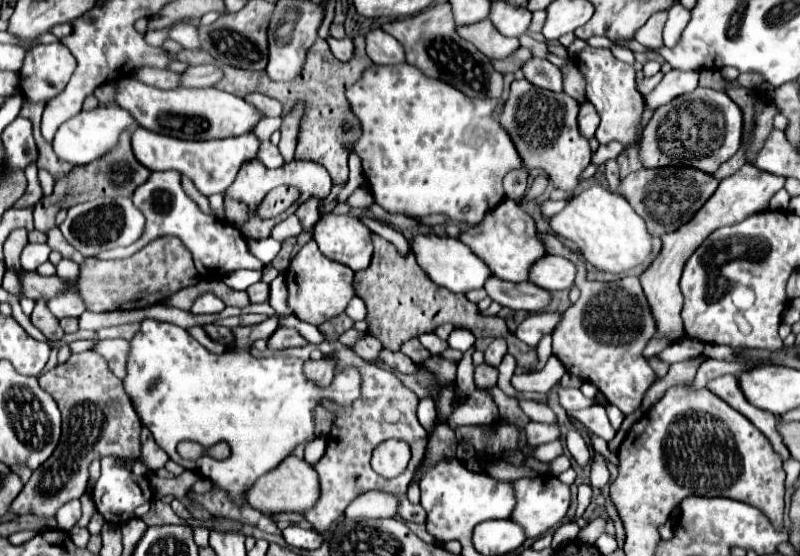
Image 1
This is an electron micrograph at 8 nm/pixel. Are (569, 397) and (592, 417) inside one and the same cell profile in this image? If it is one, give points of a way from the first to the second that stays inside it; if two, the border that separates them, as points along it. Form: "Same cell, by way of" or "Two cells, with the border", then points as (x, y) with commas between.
Two cells, with the border (568, 411), (587, 409), (588, 407), (597, 404)

